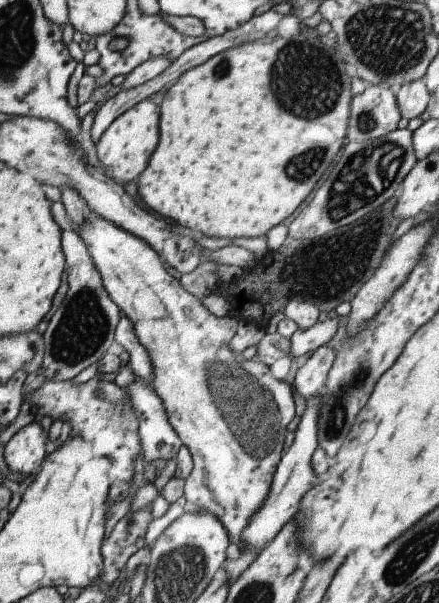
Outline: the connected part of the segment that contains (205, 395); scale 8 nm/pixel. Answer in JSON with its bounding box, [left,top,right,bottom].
[72,215,295,547]

